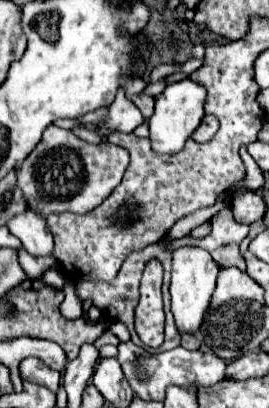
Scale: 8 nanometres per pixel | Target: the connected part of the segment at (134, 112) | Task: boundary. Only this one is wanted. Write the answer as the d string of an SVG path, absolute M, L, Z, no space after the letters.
M119 88L113 104L109 106L109 116L103 126L99 126L99 134L107 136L109 130L121 130L121 132L133 132L139 124L143 124L145 118L141 110L122 94L122 88Z

